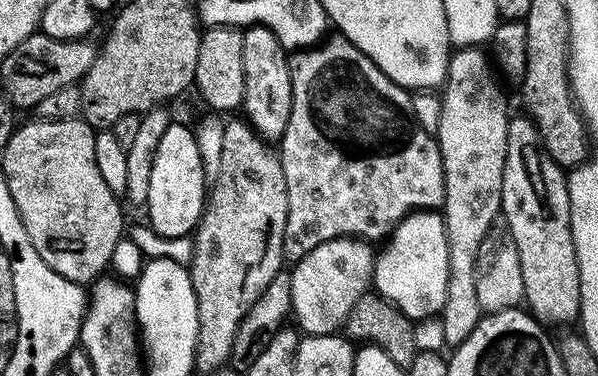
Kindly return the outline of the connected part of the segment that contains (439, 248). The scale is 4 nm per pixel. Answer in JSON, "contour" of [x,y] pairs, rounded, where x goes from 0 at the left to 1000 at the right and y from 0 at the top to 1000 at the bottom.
{"contour":[[[692,561],[667,590],[642,652],[644,665],[635,665],[624,697],[622,766],[629,787],[652,801],[692,859],[729,846],[747,795],[751,729],[742,574],[731,561]]]}

